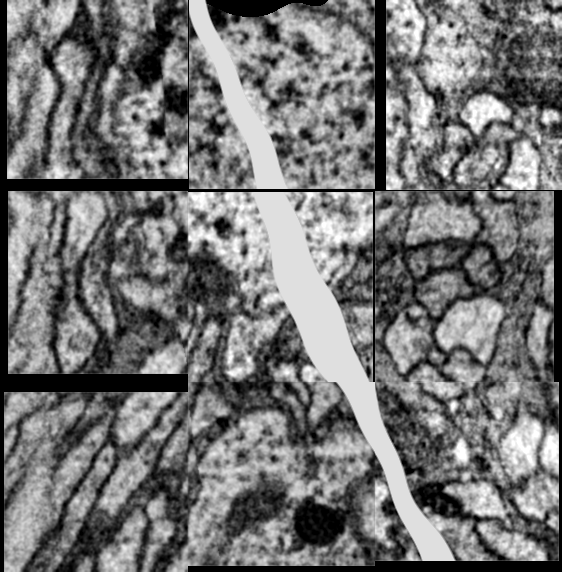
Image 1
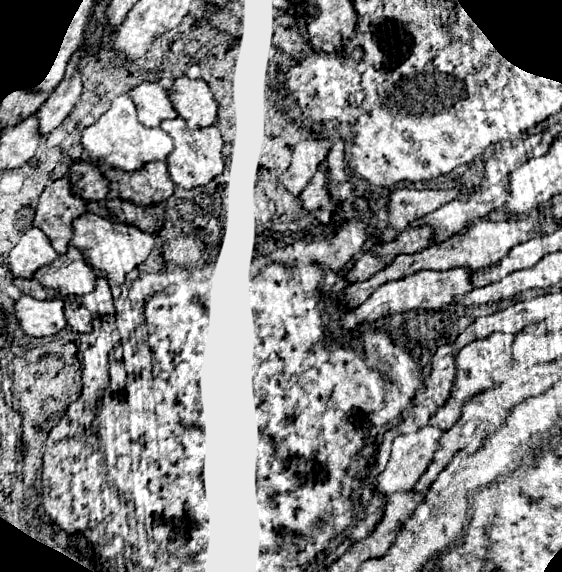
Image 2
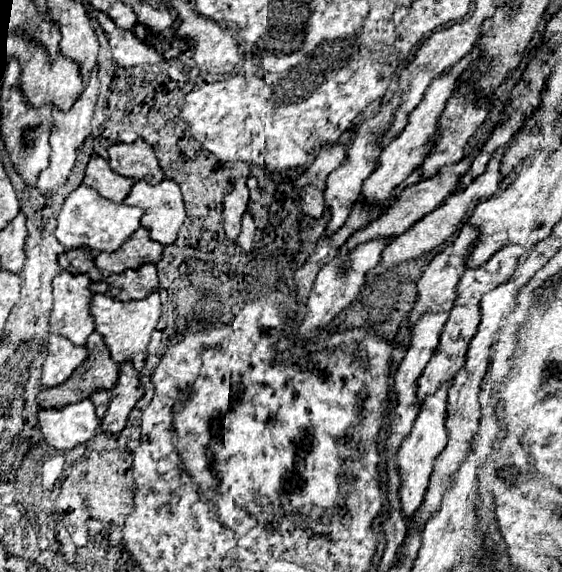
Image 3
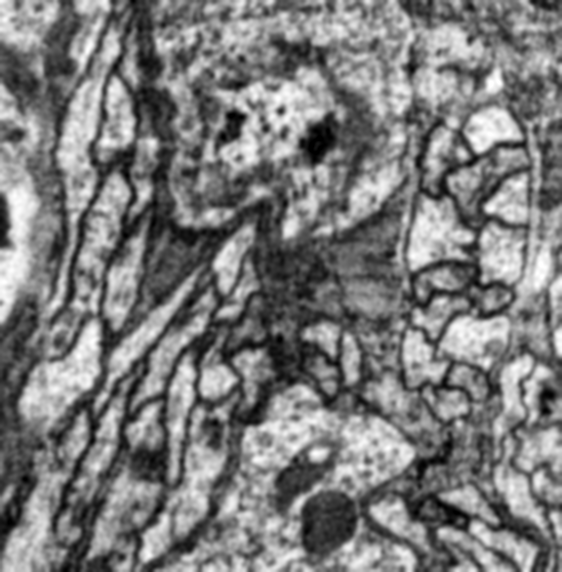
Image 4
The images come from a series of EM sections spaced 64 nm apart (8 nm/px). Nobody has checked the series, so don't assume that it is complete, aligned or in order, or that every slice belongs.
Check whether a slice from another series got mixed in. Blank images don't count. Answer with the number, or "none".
none

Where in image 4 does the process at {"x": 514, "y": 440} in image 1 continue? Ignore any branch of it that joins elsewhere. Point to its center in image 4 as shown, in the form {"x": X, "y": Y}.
{"x": 513, "y": 412}

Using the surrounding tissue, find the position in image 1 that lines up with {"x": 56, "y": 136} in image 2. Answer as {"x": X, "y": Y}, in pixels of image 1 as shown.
{"x": 529, "y": 293}

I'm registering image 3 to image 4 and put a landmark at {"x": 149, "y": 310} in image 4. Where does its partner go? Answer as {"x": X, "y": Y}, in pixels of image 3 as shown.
{"x": 399, "y": 272}

